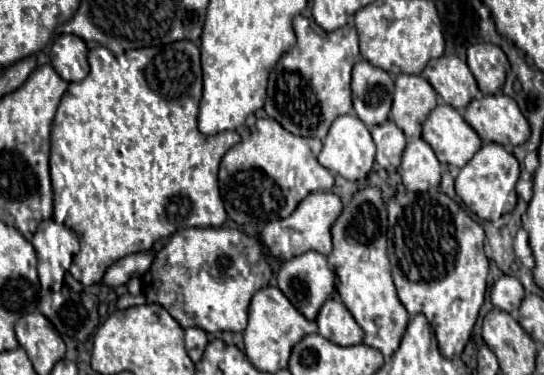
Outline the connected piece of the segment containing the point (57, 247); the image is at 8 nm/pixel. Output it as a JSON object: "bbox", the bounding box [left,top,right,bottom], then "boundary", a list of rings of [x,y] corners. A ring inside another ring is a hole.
{"bbox":[33,221,79,292],"boundary":[[[43,221],[41,229],[33,235],[33,247],[37,251],[37,269],[43,291],[59,292],[73,255],[79,251],[79,237],[65,225]]]}

